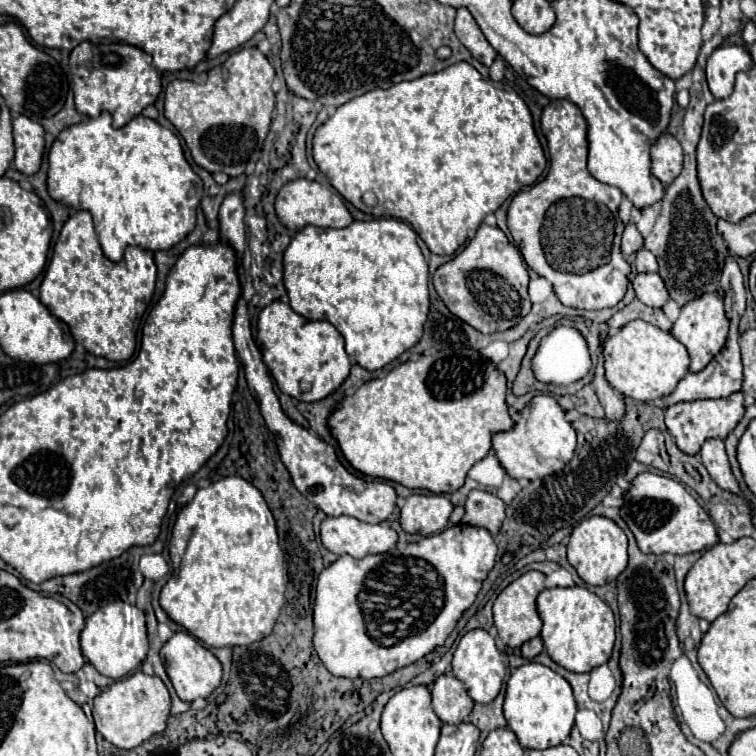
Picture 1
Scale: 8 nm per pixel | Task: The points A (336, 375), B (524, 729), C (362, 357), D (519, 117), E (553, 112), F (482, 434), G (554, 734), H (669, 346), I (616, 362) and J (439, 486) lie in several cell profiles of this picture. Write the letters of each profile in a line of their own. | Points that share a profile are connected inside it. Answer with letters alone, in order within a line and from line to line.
A
B G
C
D
E
F J
H I

